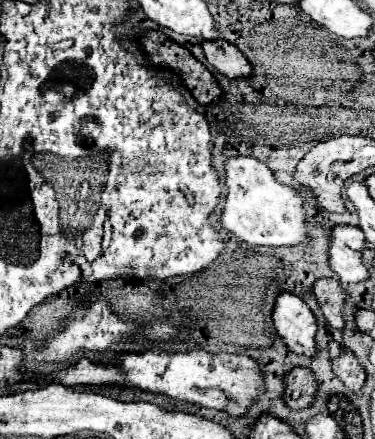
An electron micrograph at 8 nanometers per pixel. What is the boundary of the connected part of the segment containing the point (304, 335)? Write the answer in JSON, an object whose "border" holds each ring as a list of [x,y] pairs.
{"border":[[[282,292],[274,306],[274,326],[292,352],[316,356],[318,322],[302,298]]]}

